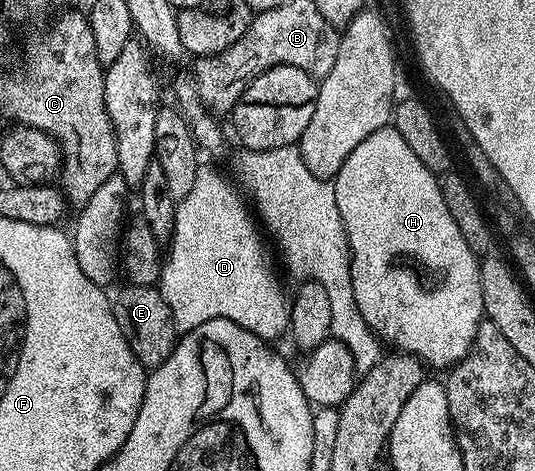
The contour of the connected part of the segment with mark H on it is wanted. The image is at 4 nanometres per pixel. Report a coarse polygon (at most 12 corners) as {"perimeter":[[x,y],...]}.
{"perimeter":[[392,125],[332,184],[363,321],[468,354],[478,256]]}

